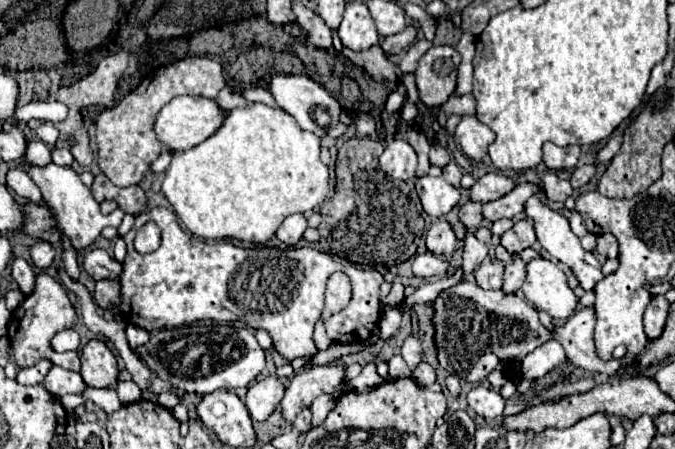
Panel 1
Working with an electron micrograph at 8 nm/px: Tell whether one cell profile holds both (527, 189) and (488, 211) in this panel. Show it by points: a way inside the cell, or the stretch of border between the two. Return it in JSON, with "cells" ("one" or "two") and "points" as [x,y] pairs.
{"cells":"one","points":[[506,200]]}

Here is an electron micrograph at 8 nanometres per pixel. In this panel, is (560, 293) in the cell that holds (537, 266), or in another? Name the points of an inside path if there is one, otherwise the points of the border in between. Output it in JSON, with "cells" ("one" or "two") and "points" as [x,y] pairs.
{"cells":"one","points":[[554,274]]}

